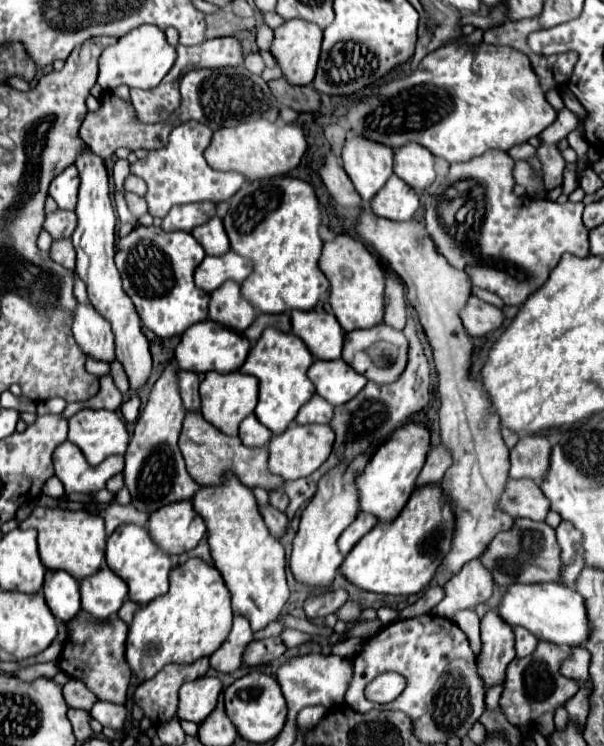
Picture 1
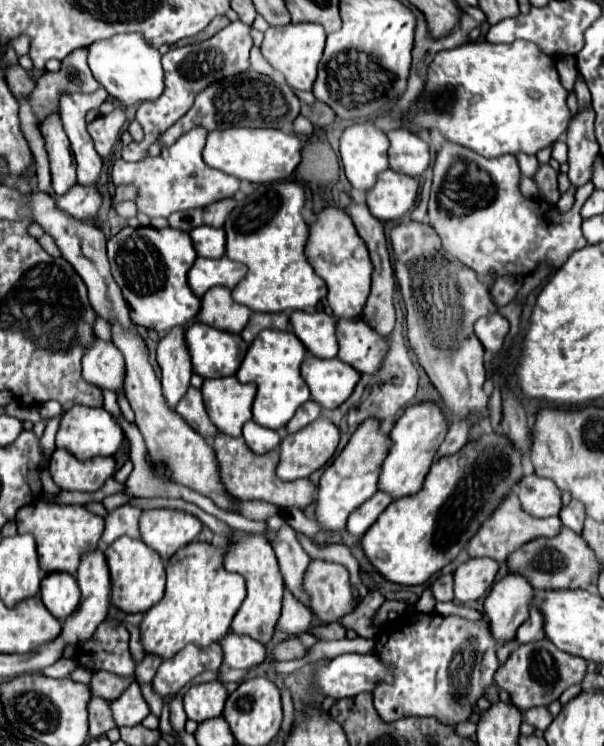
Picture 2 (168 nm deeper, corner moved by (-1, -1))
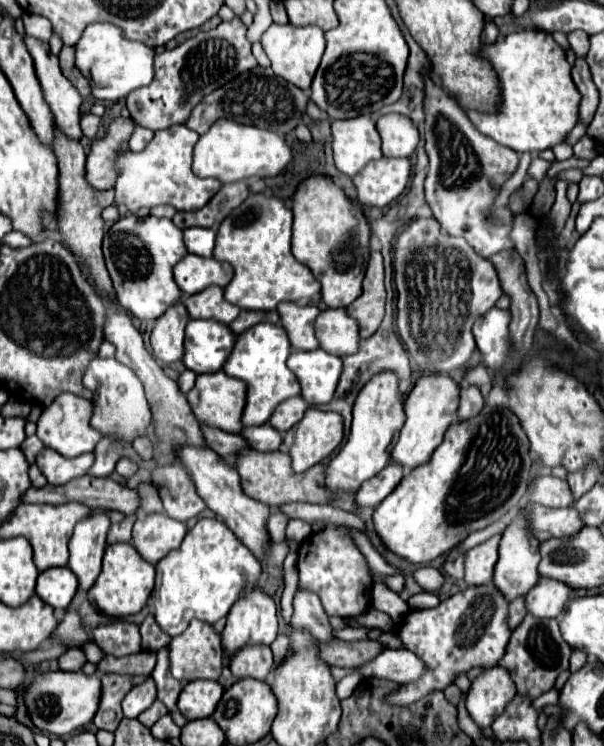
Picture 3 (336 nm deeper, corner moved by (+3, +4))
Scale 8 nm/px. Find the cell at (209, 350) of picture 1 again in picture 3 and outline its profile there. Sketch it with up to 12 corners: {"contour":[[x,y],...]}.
{"contour":[[190,321],[184,365],[216,373],[236,335],[218,321]]}

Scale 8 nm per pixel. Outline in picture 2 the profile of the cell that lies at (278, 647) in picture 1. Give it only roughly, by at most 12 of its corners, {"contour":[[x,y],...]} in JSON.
{"contour":[[290,638],[274,648],[276,660],[304,658],[300,638]]}

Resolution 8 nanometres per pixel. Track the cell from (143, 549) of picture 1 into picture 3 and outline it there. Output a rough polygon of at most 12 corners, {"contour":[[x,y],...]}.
{"contour":[[130,543],[106,547],[88,599],[110,617],[138,613],[154,565]]}

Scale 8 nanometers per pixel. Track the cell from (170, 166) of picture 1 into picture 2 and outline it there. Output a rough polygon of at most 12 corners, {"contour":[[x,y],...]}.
{"contour":[[198,126],[158,156],[114,160],[148,218],[210,206],[240,180],[202,160]]}

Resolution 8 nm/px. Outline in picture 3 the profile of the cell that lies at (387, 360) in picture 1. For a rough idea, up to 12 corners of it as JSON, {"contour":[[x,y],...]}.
{"contour":[[346,309],[318,315],[318,341],[336,357],[360,349],[360,327]]}

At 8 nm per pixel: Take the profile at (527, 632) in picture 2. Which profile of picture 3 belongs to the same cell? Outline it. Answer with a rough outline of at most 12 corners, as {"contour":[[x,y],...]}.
{"contour":[[542,581],[526,595],[536,619],[562,615],[572,591],[560,581]]}

